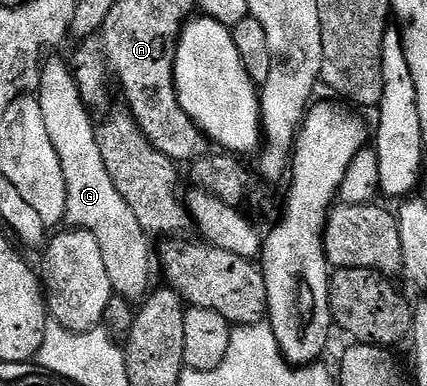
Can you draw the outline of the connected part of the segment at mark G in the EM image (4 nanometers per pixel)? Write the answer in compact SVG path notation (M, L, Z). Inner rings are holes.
M45 59L44 67L40 70L38 99L42 106L42 118L46 118L46 131L50 133L50 142L54 142L54 150L58 150L58 162L62 162L62 174L66 178L65 221L73 229L89 232L98 238L98 247L106 262L106 274L110 274L113 293L133 302L143 301L150 292L148 279L152 276L152 268L154 272L154 252L148 249L150 237L142 230L142 226L138 226L138 218L134 218L134 210L126 206L126 198L118 194L118 186L110 182L110 170L106 170L106 162L102 162L97 125L92 125L88 117L90 109L80 96L80 87L76 84L76 77L67 59Z

